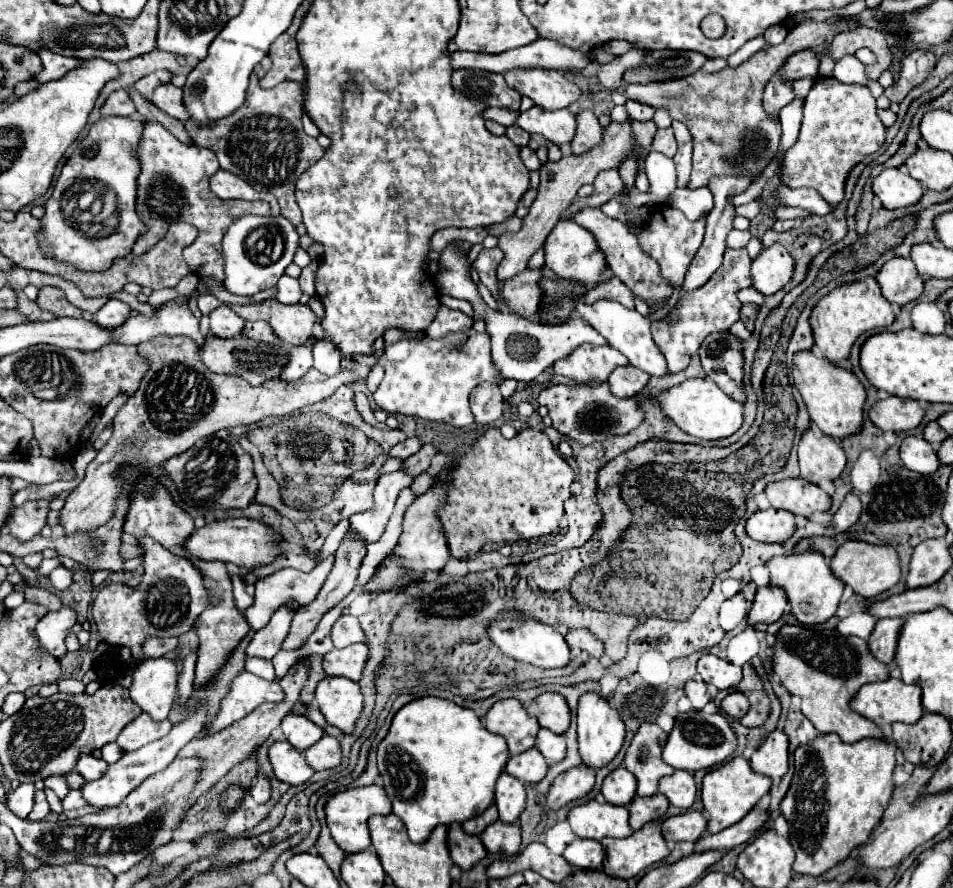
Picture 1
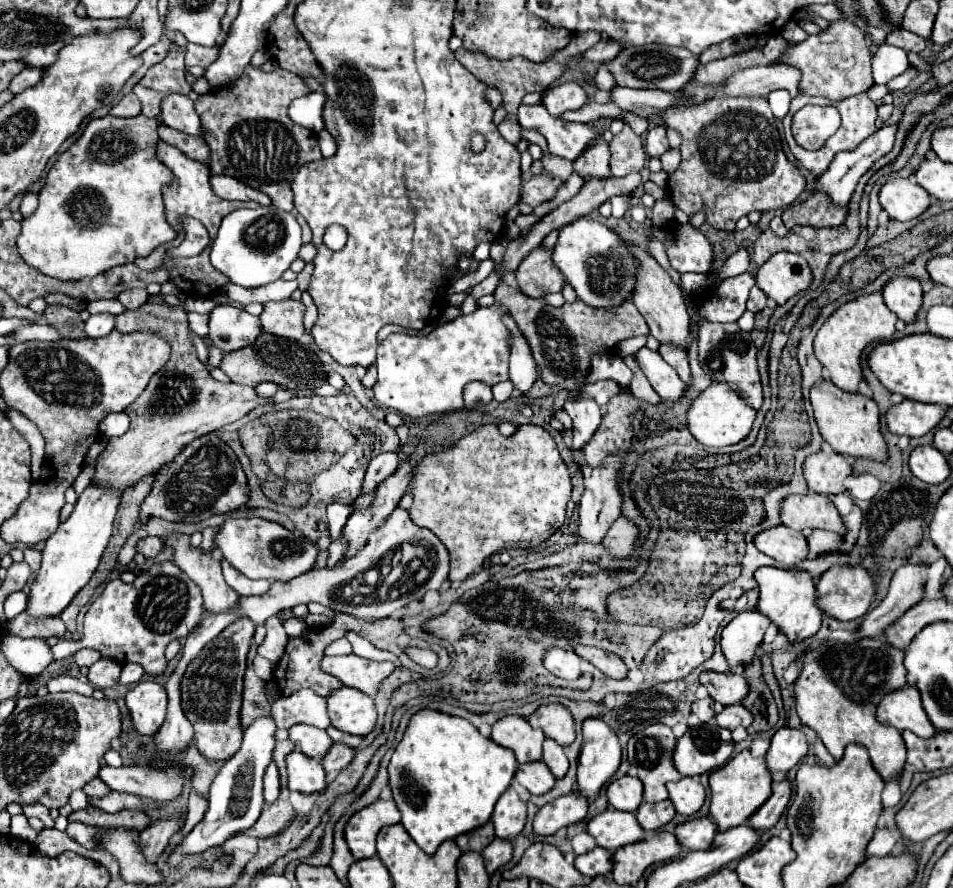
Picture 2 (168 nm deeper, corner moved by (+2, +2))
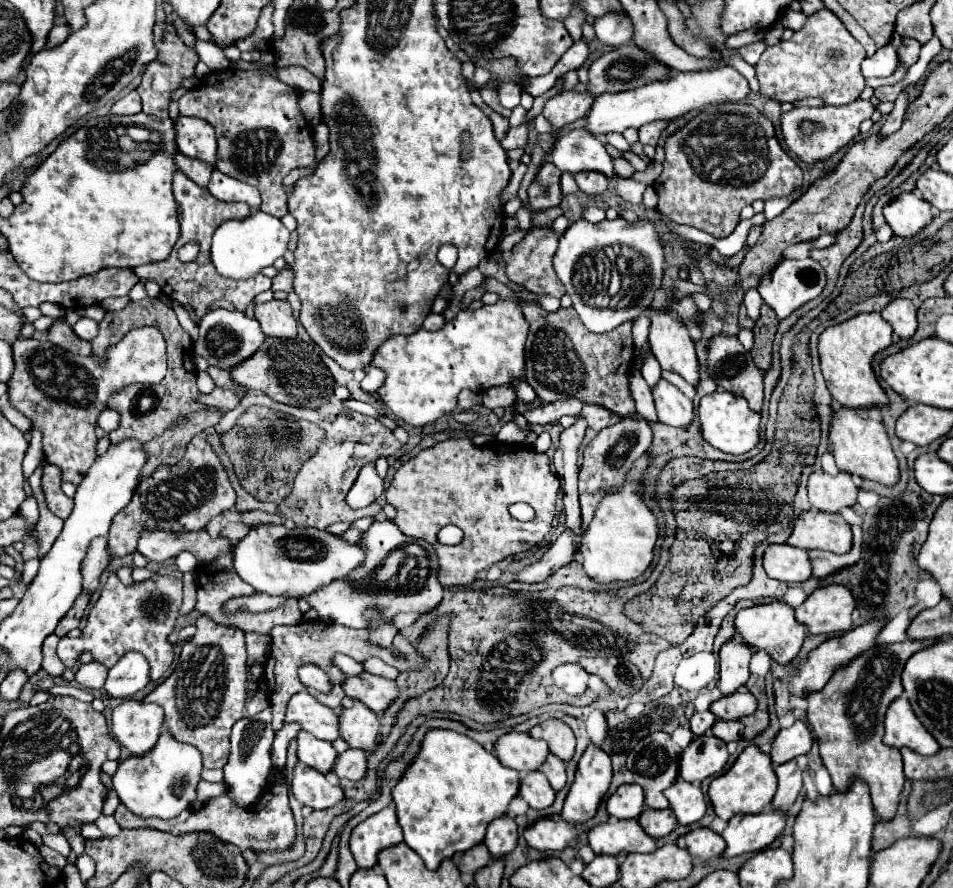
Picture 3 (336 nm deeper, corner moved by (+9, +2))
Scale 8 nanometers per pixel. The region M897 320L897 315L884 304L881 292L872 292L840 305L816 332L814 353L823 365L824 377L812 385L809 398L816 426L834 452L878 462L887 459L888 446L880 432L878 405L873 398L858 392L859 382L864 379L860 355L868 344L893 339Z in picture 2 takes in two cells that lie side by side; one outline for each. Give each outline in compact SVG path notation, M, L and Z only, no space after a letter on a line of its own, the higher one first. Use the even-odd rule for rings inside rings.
M881 292L859 295L840 305L816 332L813 341L814 353L823 365L824 377L844 391L858 392L859 382L864 379L860 367L862 351L868 344L893 339L897 320L897 315L884 304Z
M826 377L812 385L809 396L816 426L824 442L826 441L834 452L853 458L878 460L878 462L887 459L888 446L880 432L881 413L873 398L870 399L860 392L844 391Z

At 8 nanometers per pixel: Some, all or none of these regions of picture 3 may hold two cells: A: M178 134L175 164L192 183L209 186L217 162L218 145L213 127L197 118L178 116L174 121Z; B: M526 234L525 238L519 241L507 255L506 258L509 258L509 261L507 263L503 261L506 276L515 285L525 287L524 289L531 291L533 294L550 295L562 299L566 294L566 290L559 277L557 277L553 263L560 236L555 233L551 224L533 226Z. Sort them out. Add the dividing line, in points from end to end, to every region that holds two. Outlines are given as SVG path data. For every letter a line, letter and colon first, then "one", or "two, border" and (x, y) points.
A: two, border (178, 152), (180, 151), (187, 157), (198, 158), (214, 167)
B: one

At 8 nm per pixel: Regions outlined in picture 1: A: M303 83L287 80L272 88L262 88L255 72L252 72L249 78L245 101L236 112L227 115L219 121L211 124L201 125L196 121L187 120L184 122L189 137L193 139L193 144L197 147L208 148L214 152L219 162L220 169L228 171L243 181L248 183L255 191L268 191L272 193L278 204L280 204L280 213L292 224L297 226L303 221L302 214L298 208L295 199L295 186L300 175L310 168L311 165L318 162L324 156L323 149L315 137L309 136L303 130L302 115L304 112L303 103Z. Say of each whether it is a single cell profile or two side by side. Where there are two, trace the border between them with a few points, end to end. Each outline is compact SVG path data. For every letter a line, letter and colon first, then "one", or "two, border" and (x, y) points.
A: one

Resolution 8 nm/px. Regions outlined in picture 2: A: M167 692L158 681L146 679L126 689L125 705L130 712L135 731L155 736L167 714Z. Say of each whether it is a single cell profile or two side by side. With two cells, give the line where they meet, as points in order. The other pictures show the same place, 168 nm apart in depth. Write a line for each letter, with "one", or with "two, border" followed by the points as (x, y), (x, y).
A: one

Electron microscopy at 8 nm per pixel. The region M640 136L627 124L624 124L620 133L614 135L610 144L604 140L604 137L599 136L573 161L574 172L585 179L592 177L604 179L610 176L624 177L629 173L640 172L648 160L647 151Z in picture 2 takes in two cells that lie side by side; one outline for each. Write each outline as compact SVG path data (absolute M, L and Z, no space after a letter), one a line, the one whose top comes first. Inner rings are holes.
M624 124L620 133L614 135L609 144L611 176L624 177L640 172L645 167L648 156L640 136L627 124Z
M599 136L573 161L574 172L585 179L610 177L610 157L609 143Z

